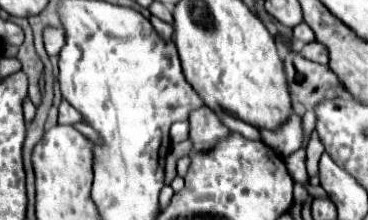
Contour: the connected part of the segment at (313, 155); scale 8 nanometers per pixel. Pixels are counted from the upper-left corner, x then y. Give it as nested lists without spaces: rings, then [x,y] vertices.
[[[313,132],[311,142],[307,146],[307,173],[310,177],[318,174],[319,156],[321,154],[323,154],[323,144],[317,140],[317,134]]]

